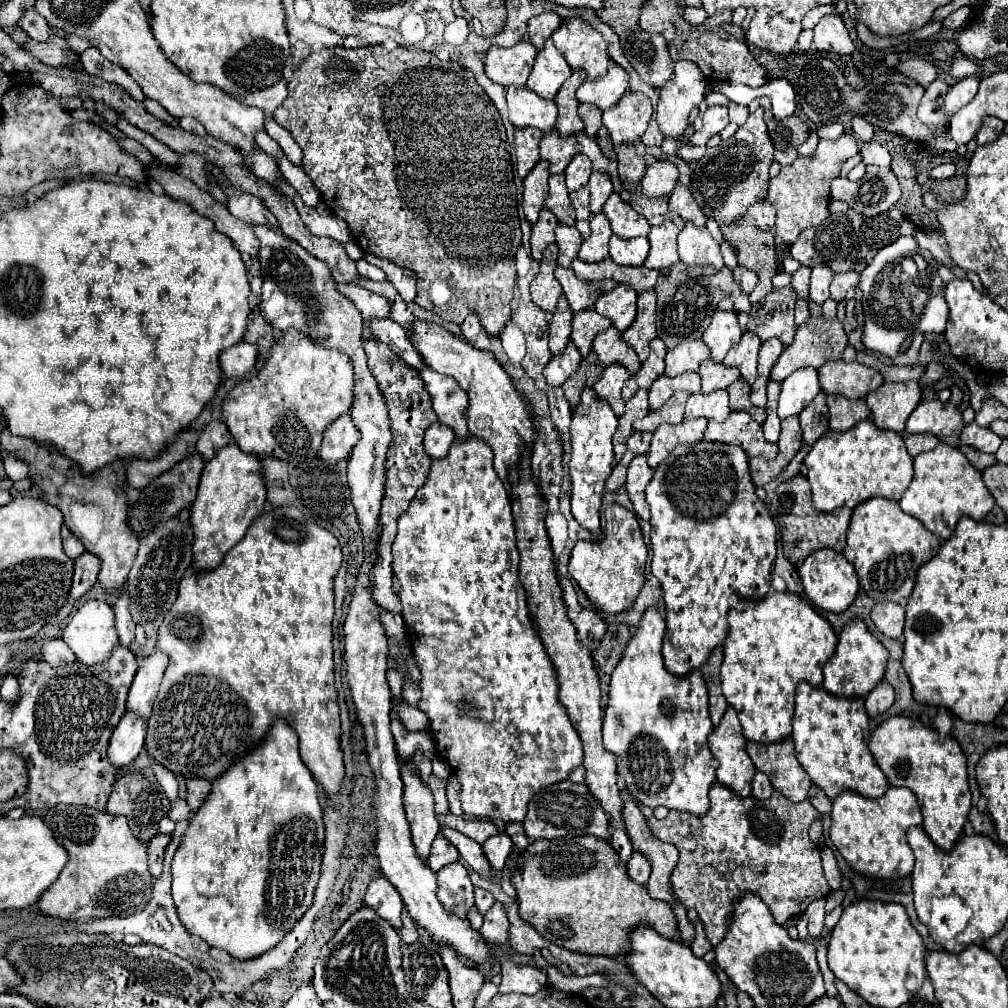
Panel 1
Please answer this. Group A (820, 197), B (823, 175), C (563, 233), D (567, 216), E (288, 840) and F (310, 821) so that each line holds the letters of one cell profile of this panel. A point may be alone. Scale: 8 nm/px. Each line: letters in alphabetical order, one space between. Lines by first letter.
A B
C
D
E F

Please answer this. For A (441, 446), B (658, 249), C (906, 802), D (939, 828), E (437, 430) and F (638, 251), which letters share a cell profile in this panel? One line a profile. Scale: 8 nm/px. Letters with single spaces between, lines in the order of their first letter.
A E
B
C
D
F

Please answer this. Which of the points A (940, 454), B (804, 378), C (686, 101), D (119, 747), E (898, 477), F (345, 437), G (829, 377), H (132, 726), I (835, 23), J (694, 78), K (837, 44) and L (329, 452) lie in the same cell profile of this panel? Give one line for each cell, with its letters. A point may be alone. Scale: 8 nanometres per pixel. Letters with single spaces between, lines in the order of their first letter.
A
B
C J
D H
E
F L
G
I K

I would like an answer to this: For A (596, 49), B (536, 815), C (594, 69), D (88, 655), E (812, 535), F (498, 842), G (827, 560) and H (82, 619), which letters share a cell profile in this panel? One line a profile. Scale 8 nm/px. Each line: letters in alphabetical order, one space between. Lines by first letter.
A C
B
D H
E
F
G

